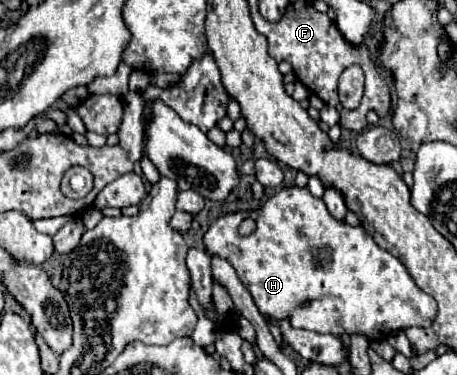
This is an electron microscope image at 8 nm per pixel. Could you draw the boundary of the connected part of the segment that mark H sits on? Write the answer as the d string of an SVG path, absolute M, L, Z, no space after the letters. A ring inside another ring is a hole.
M281 188L257 210L239 210L217 218L205 232L203 242L211 256L225 258L235 268L239 280L251 292L253 302L263 316L271 316L275 320L287 318L293 328L333 334L337 338L341 334L361 334L367 340L383 340L391 332L405 330L409 326L427 328L437 316L437 302L413 282L405 264L387 250L379 248L361 224L351 226L345 220L333 218L325 202L313 196L309 188ZM245 218L253 218L257 228L249 236L239 236L237 228Z

